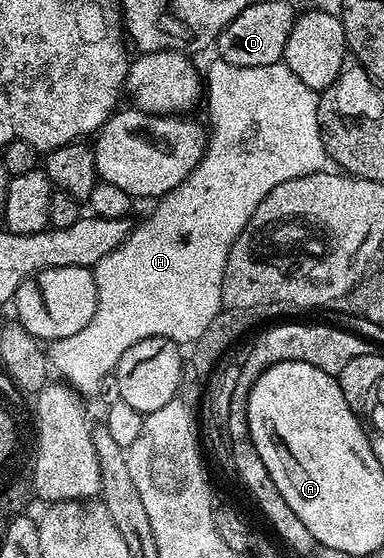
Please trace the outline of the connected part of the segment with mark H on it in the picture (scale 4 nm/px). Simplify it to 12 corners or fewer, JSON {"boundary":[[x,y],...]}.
{"boundary":[[285,63],[204,69],[184,183],[92,266],[48,361],[97,394],[124,351],[200,338],[268,191],[327,168]]}

